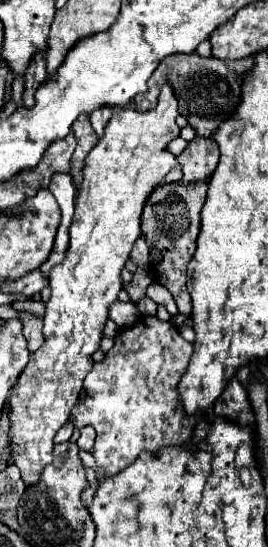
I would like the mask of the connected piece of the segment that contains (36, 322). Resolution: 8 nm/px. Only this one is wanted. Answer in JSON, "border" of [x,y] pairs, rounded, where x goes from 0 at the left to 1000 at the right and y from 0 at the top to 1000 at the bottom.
{"border":[[[67,570],[75,574],[75,589],[90,596],[90,614],[104,622],[104,640],[127,644],[134,636],[149,636],[164,629],[164,611],[157,611],[157,581],[119,574],[119,570]]]}

